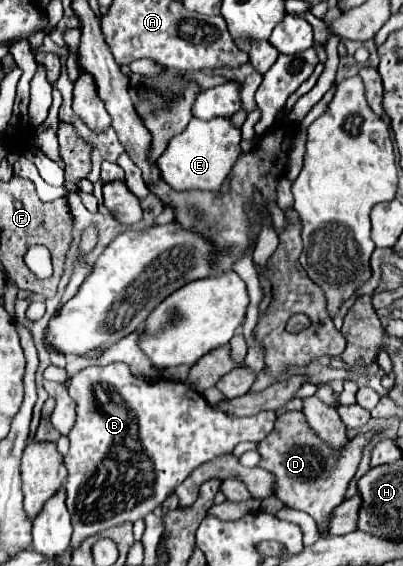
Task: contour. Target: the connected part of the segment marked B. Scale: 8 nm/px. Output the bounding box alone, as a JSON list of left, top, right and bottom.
[65,363,277,549]

